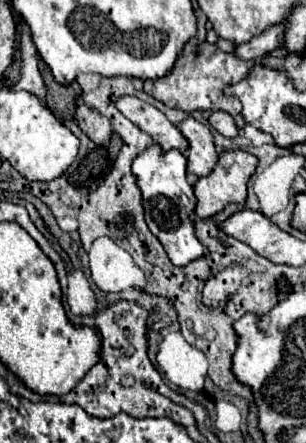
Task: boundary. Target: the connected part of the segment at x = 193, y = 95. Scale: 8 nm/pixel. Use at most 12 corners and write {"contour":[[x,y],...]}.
{"contour":[[186,44],[174,68],[144,82],[170,108],[240,112],[230,84],[254,62]]}

